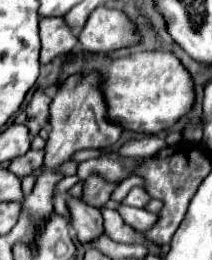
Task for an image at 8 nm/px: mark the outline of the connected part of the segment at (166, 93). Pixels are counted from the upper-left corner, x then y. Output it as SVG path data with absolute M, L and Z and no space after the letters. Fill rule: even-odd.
M135 51L117 59L109 59L107 55L95 55L87 63L81 61L79 55L73 55L73 59L65 65L65 71L59 81L63 81L73 73L91 73L91 69L107 77L103 83L103 93L111 121L119 123L129 131L157 135L159 131L171 129L181 117L185 117L193 109L195 103L193 77L173 53Z

